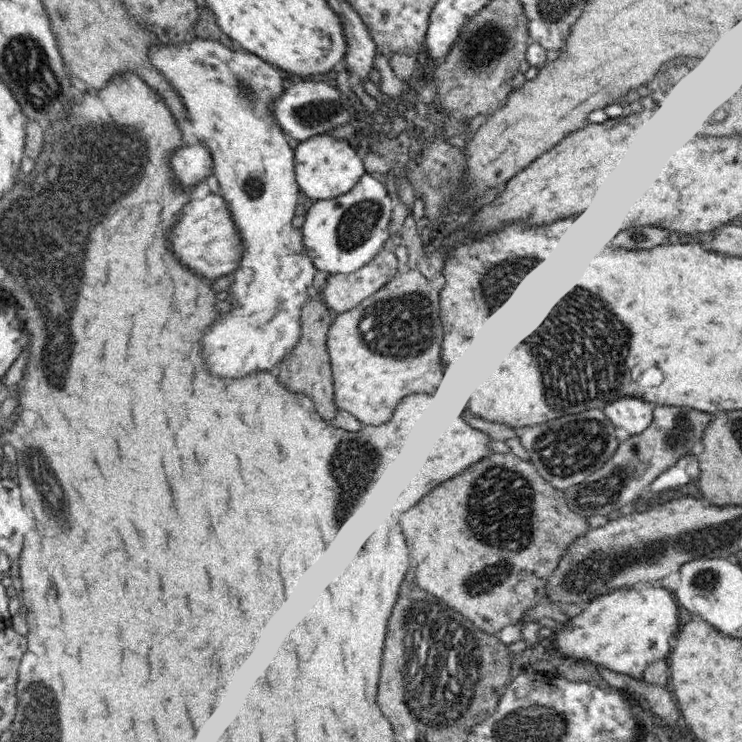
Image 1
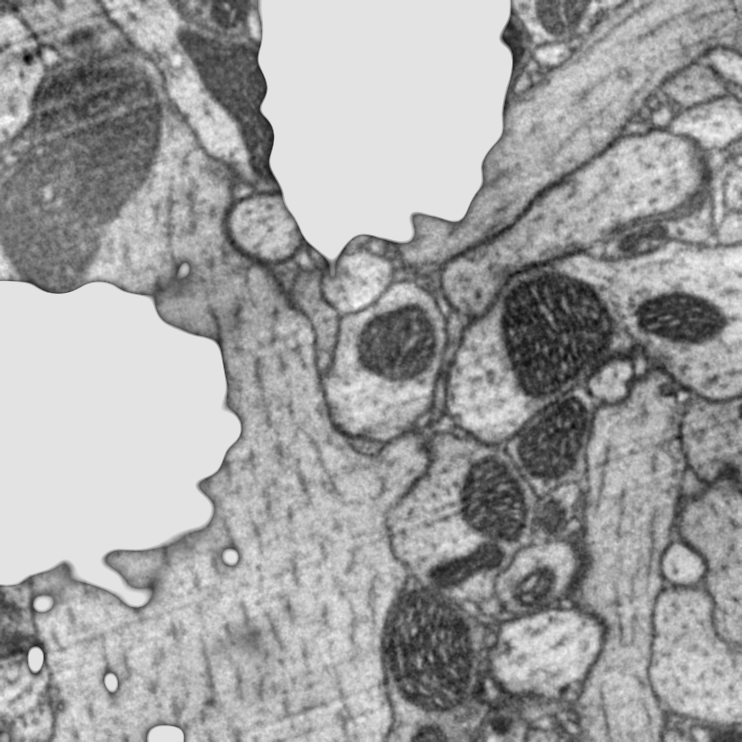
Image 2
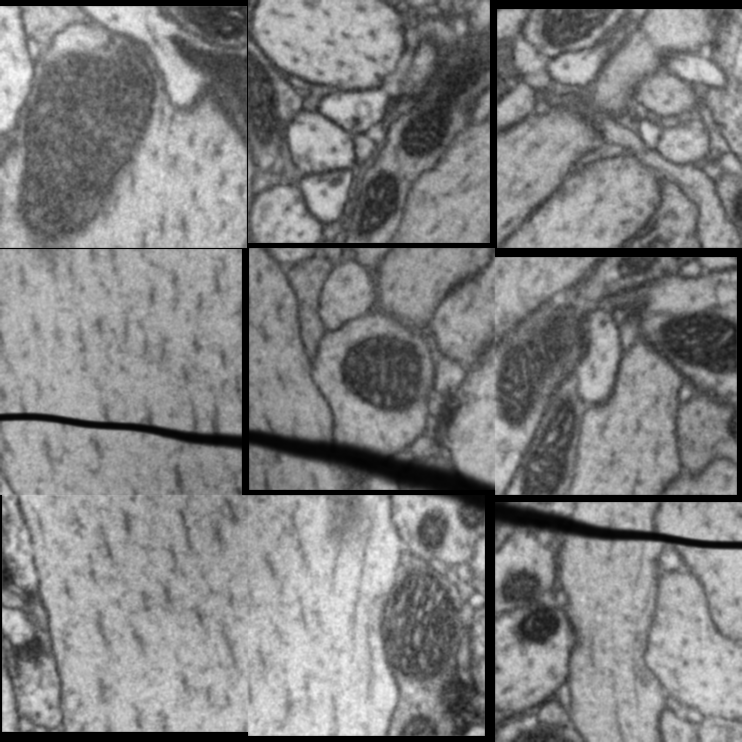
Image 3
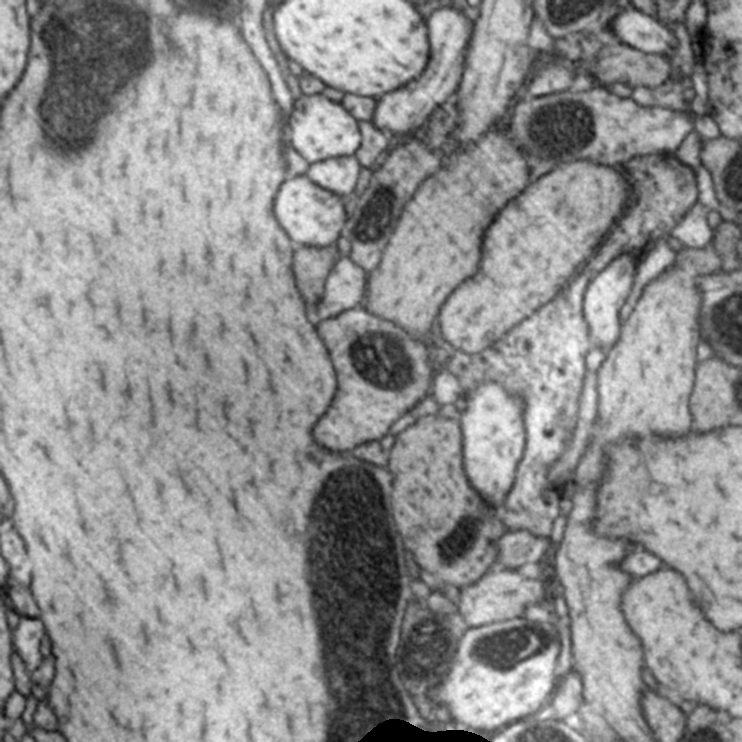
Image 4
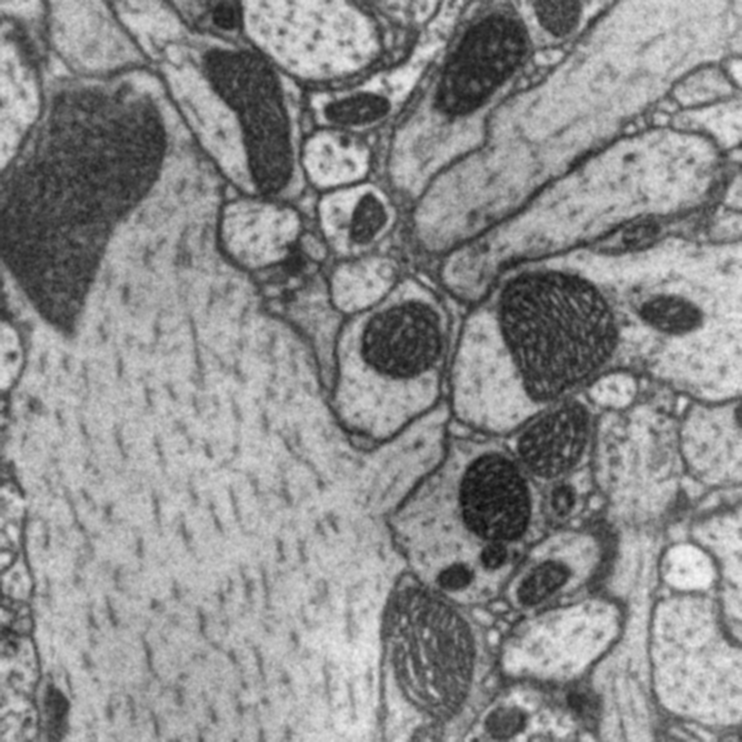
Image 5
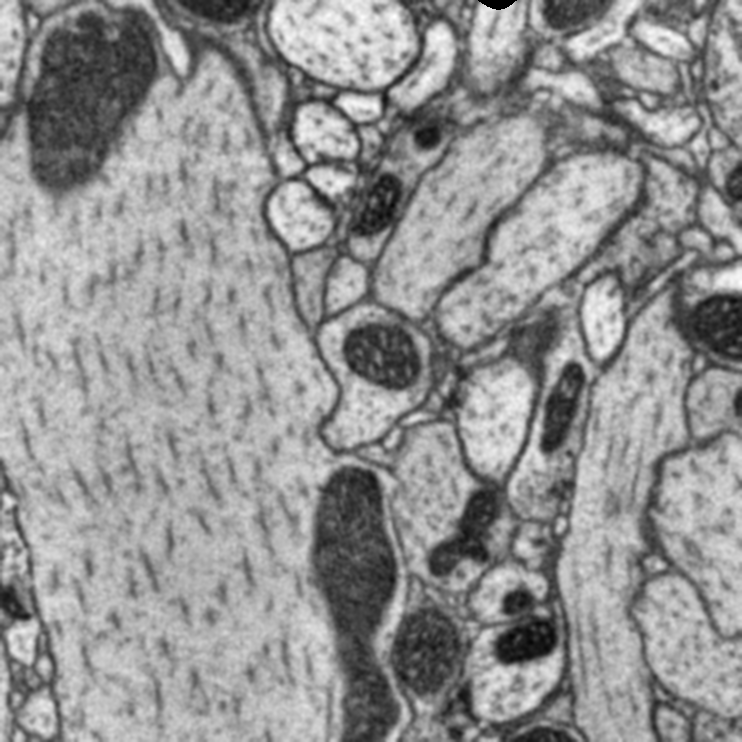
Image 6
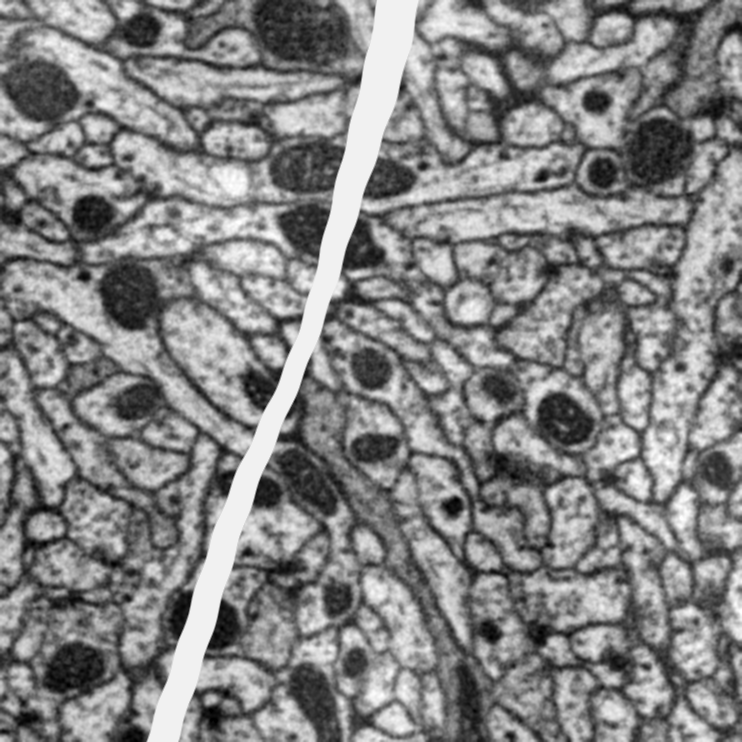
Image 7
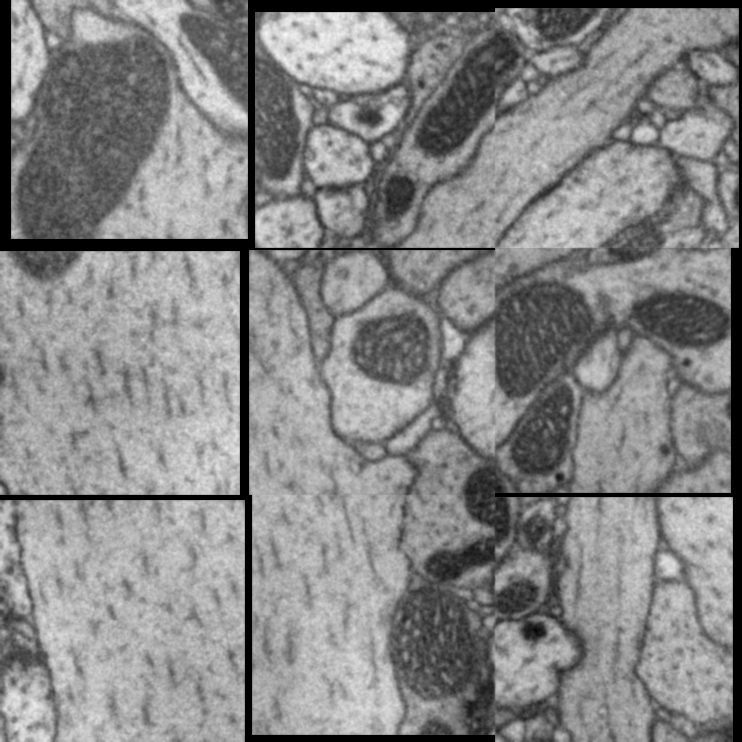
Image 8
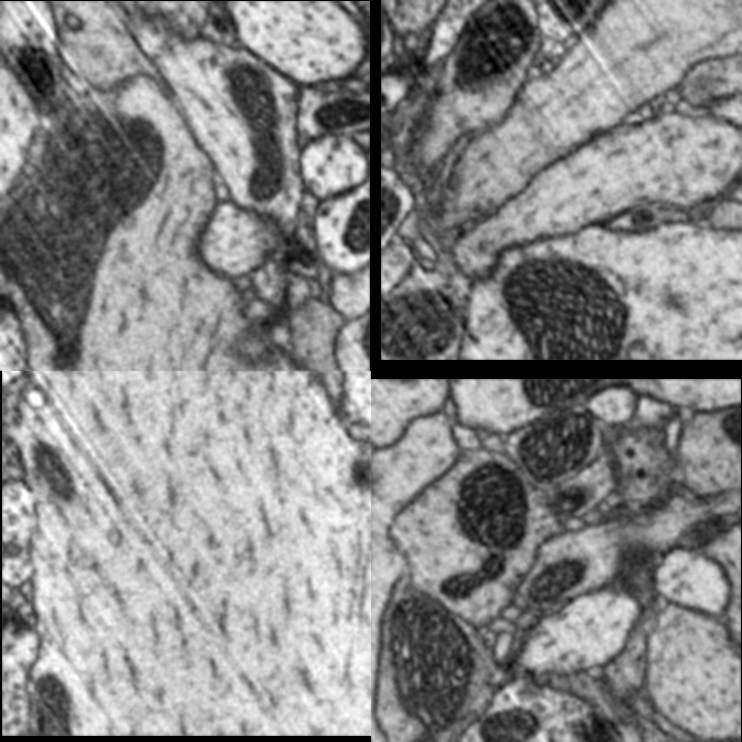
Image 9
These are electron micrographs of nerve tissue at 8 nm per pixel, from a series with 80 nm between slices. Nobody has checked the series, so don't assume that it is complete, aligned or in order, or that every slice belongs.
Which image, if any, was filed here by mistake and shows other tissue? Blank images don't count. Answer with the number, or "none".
7

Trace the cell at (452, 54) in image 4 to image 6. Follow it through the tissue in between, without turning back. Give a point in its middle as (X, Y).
(440, 54)

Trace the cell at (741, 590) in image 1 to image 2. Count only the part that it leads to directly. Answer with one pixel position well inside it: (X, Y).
(682, 567)

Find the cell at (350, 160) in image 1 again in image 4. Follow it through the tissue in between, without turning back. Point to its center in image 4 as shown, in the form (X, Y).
(322, 129)

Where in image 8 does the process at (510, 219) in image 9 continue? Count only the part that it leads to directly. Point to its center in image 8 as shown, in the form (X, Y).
(615, 185)

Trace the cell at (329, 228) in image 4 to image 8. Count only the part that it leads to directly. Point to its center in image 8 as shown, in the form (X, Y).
(287, 230)

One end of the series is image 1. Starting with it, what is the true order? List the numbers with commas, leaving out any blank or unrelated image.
1, 9, 5, 2, 8, 3, 6, 4

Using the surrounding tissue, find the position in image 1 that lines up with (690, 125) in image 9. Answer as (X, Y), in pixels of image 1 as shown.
(697, 149)

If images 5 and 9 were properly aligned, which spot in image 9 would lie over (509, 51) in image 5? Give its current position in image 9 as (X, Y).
(518, 39)

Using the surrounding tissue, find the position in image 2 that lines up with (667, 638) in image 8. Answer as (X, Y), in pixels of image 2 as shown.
(677, 636)

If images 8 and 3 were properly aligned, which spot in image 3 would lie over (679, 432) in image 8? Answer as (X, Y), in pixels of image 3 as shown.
(683, 451)

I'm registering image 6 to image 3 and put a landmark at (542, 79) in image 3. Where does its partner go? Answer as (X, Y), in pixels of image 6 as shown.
(541, 63)

